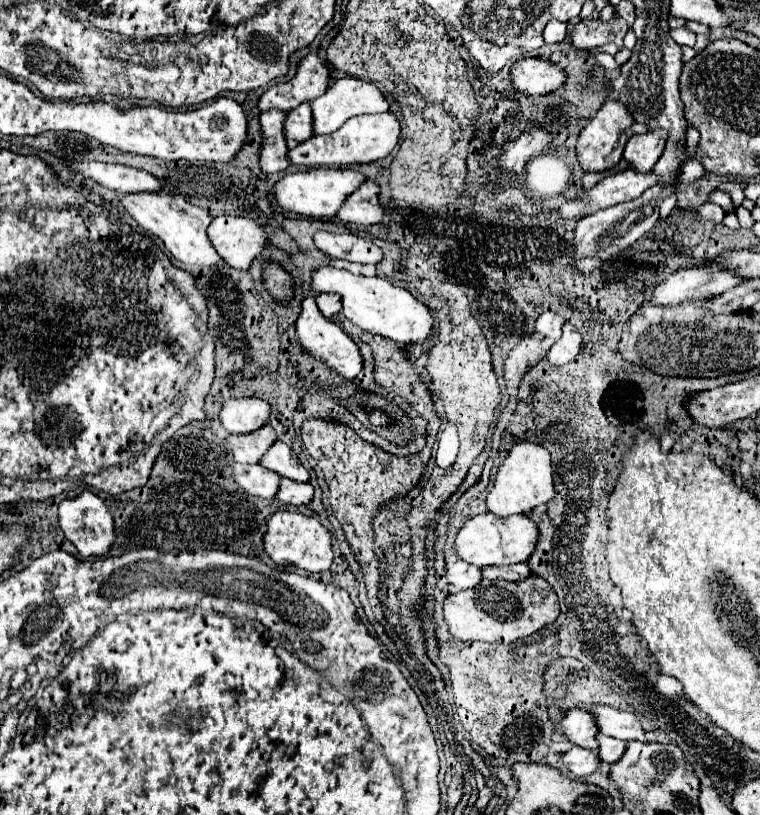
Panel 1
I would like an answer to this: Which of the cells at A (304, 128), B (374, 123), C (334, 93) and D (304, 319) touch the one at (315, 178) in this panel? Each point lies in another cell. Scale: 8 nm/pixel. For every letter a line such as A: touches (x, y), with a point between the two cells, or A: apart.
A: apart
B: touches (325, 166)
C: apart
D: apart

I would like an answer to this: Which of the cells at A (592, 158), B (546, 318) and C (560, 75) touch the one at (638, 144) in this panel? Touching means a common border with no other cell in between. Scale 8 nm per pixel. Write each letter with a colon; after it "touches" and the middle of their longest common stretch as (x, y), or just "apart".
A: touches (624, 148)
B: apart
C: apart

